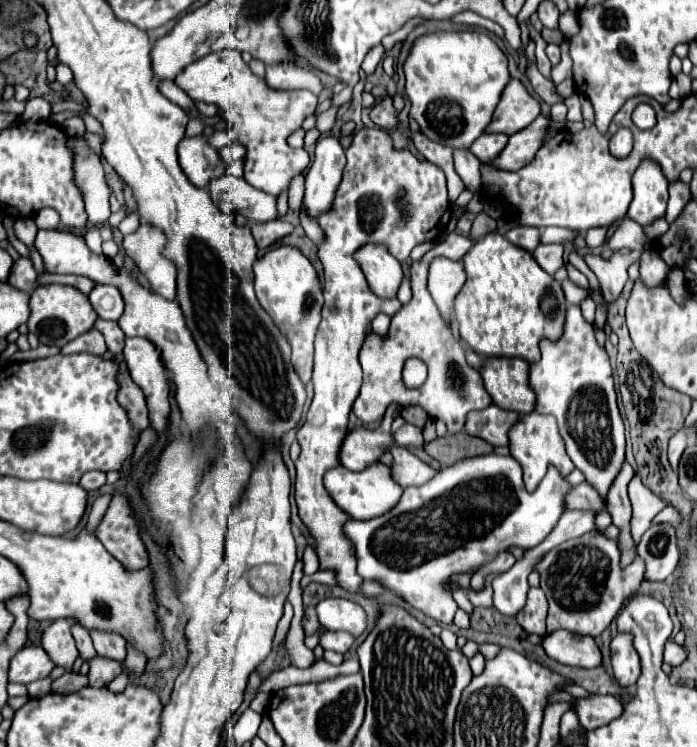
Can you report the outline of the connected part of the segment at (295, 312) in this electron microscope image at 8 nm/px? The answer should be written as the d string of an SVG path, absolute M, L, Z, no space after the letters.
M281 245L267 251L261 259L257 259L255 267L255 293L261 307L271 315L275 325L281 329L293 347L293 367L303 383L311 381L313 371L313 339L321 321L323 309L323 291L315 267L311 261L291 245Z

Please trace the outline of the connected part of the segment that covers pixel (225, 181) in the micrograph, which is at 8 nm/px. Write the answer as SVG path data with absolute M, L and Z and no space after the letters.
M223 175L219 179L211 179L207 183L207 191L211 201L225 213L229 203L235 213L241 213L247 219L259 223L277 217L273 195L265 195L265 191L257 191L255 187L249 187L249 183L245 183L245 179L241 177Z

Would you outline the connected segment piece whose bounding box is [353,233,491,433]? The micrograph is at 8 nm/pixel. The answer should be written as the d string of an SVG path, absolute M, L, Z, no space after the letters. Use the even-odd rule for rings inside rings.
M449 233L441 243L437 243L431 251L427 251L421 261L415 261L411 265L413 299L405 307L401 307L401 311L391 319L391 327L387 335L381 337L381 335L369 333L367 339L364 339L361 353L359 353L359 363L363 367L363 385L361 385L359 397L353 403L353 413L361 423L367 425L367 423L381 421L385 409L393 401L403 407L417 403L427 411L429 417L445 421L449 433L459 433L463 429L465 415L469 411L485 409L491 405L489 393L481 383L479 371L467 365L463 345L453 339L451 323L445 323L441 319L439 309L427 291L429 263L439 255L459 261L471 247L473 243L469 237L459 233ZM409 357L419 357L429 369L427 381L419 389L407 389L401 381L401 369L405 359Z

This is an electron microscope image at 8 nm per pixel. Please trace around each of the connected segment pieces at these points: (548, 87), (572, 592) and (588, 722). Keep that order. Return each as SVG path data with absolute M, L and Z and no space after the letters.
M527 59L525 73L527 73L527 77L529 77L529 81L531 81L535 93L537 93L545 103L553 105L553 103L561 103L561 101L563 101L563 97L557 93L557 87L555 87L549 79L545 79L545 77L537 71L535 63L531 63L529 59Z
M595 531L557 545L543 557L541 563L537 563L535 571L541 573L541 589L549 601L547 631L567 629L589 637L597 637L609 627L623 603L643 581L641 559L637 557L627 569L621 569L617 541Z
M589 695L585 699L575 699L569 705L571 705L571 709L575 707L579 725L585 731L607 725L613 717L621 715L621 711L623 711L623 703L619 699L615 699L613 695Z

